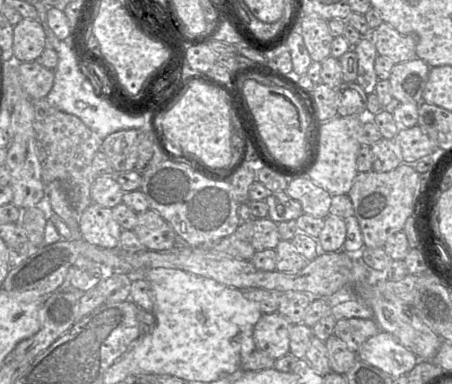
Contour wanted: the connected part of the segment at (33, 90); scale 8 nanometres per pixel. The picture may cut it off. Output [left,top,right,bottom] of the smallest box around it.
[18,61,54,99]

